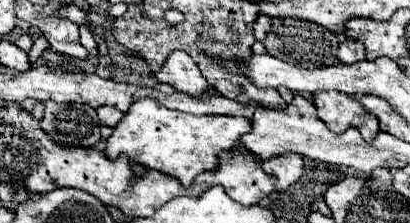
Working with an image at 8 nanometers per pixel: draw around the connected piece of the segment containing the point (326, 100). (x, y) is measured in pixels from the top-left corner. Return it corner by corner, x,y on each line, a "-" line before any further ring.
314,92
312,102
318,108
318,118
332,130
344,132
348,128
358,128
360,132
378,132
378,120
366,112
366,108
340,92

